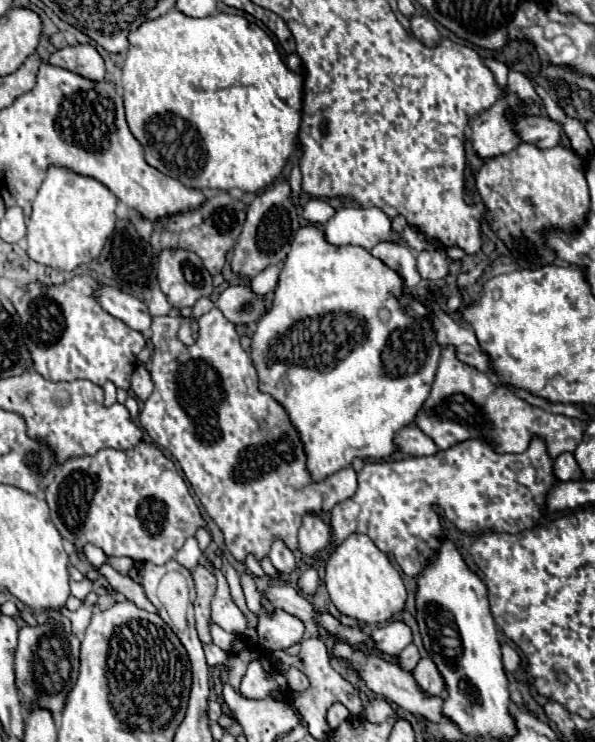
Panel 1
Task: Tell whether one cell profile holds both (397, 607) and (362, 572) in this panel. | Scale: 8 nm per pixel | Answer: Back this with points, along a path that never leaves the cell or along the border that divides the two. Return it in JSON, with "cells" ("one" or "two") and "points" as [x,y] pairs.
{"cells":"one","points":[[373,574]]}

